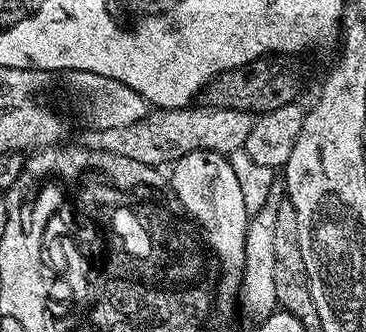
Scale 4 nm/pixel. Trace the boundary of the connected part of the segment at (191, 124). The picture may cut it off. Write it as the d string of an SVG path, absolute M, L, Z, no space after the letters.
M198 106L177 107L174 111L154 109L142 122L130 127L87 130L85 146L99 153L127 155L130 159L151 165L173 164L189 151L215 151L229 157L233 151L245 148L248 133L252 133L255 112Z

